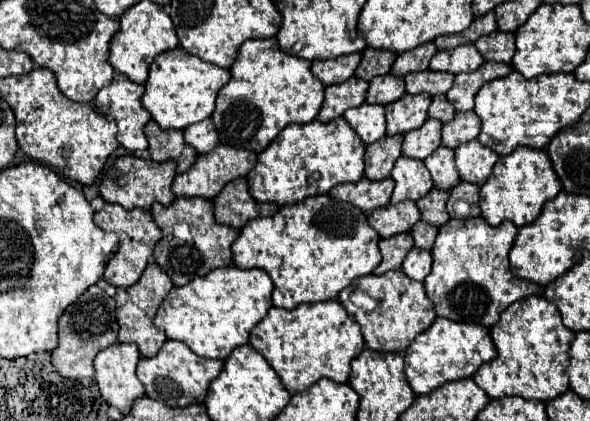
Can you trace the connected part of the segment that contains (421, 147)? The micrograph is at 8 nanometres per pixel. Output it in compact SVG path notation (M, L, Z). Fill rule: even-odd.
M429 118L421 128L407 132L401 146L401 154L417 160L423 160L433 154L435 148L441 144L441 126L441 122Z

